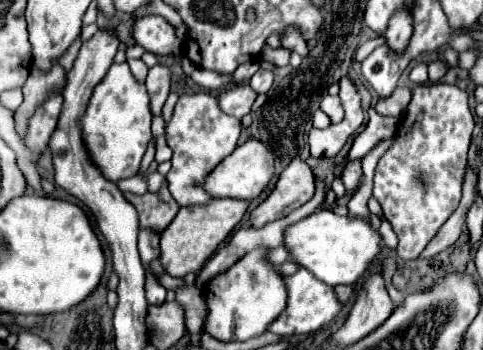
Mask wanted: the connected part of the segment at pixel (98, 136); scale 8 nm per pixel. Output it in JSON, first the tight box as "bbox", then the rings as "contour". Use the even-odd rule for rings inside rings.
{"bbox":[79,62,153,182],"contour":[[[127,62],[111,64],[105,78],[95,86],[87,112],[79,120],[91,162],[101,170],[103,176],[107,176],[107,180],[117,182],[137,174],[141,158],[151,140],[151,118],[153,114],[145,86],[133,78]]]}

